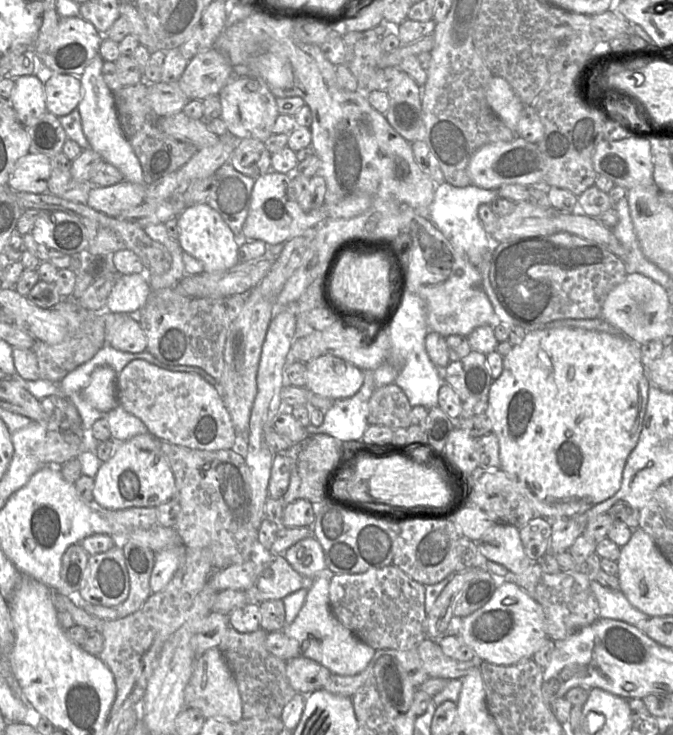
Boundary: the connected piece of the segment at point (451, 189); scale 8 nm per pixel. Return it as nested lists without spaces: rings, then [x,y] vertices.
[[[447,182],[436,185],[434,199],[428,208],[428,218],[443,233],[443,235],[467,258],[470,255],[480,255],[488,247],[489,235],[483,228],[478,207],[481,204],[491,204],[499,197],[497,190],[484,189],[473,184],[456,187]]]

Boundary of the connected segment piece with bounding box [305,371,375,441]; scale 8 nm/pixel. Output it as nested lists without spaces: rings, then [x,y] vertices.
[[[364,371],[364,382],[352,397],[334,400],[320,426],[309,425],[309,434],[327,434],[341,441],[361,441],[369,426],[367,421],[370,397],[375,390],[374,372]]]

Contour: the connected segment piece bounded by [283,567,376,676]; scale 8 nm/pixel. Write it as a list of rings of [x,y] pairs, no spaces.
[[[325,568],[308,579],[305,602],[294,621],[283,629],[286,635],[295,639],[300,647],[300,655],[310,658],[333,674],[342,676],[362,672],[372,660],[376,650],[356,637],[333,614],[330,607],[329,587],[334,573]]]

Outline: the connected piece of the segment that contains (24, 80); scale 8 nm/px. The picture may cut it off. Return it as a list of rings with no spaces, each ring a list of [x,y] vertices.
[[[24,75],[15,79],[10,103],[18,120],[24,126],[34,124],[47,111],[44,79],[36,75]]]

